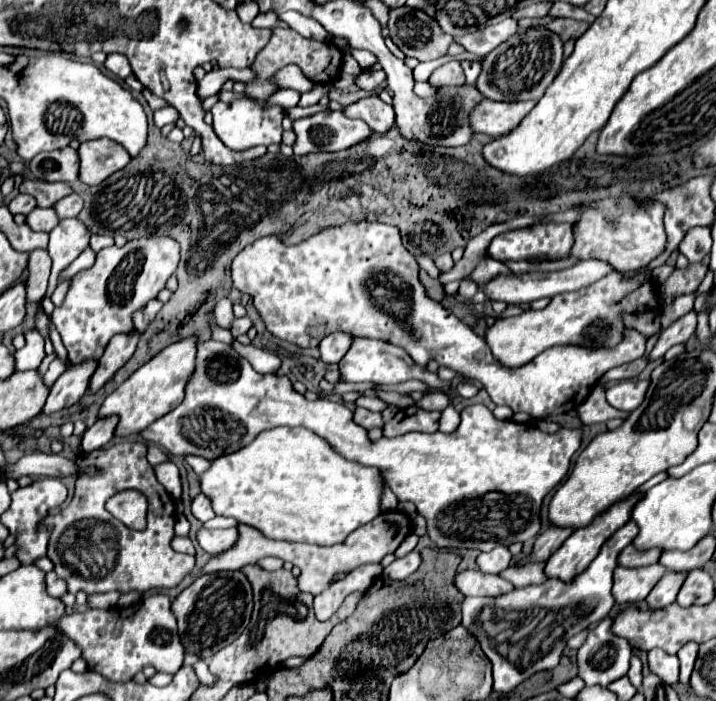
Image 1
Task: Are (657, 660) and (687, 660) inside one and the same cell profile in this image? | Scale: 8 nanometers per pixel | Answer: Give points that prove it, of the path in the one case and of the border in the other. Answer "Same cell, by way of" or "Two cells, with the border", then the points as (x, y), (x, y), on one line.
Two cells, with the border (677, 654), (677, 657), (680, 661), (680, 675), (678, 684)

